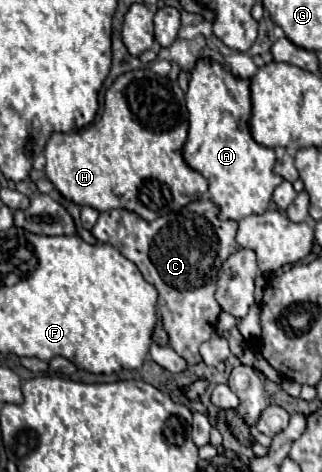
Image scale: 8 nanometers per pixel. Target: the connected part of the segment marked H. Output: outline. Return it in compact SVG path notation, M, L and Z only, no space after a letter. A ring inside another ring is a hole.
M138 69L138 71L128 71L124 73L122 77L118 77L112 87L106 91L106 105L104 105L104 115L100 117L98 123L92 123L90 127L86 127L84 131L76 131L76 133L54 133L44 149L44 155L46 155L46 177L52 181L52 185L62 193L64 199L68 201L74 201L78 205L88 205L96 211L108 211L108 209L128 209L128 211L134 211L138 213L142 219L146 221L154 221L162 211L174 211L174 209L180 209L184 205L188 205L190 201L196 201L200 199L204 193L208 193L208 181L198 173L194 171L186 161L184 161L184 155L182 155L182 149L184 149L184 143L186 143L186 135L188 135L188 109L186 109L186 101L184 101L184 91L178 87L176 81L170 81L168 77L162 77L162 75L156 75L154 71L150 69Z

